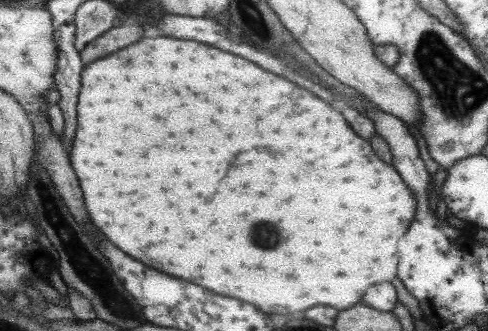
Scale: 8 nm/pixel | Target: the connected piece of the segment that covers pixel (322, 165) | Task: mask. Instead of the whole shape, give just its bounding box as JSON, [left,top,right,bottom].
[69,39,417,315]

